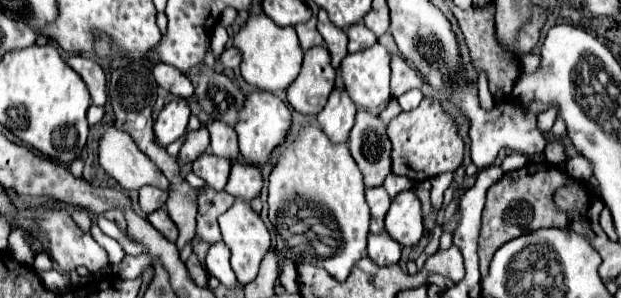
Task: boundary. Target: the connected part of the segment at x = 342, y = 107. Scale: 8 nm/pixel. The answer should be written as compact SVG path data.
M332 89L326 107L318 113L322 129L318 125L304 125L294 141L284 143L268 187L268 217L276 231L276 251L296 263L322 267L336 281L346 281L354 263L362 259L370 225L362 173L350 157L348 143L342 143L348 141L354 115L356 105L350 101L350 95L344 89Z

